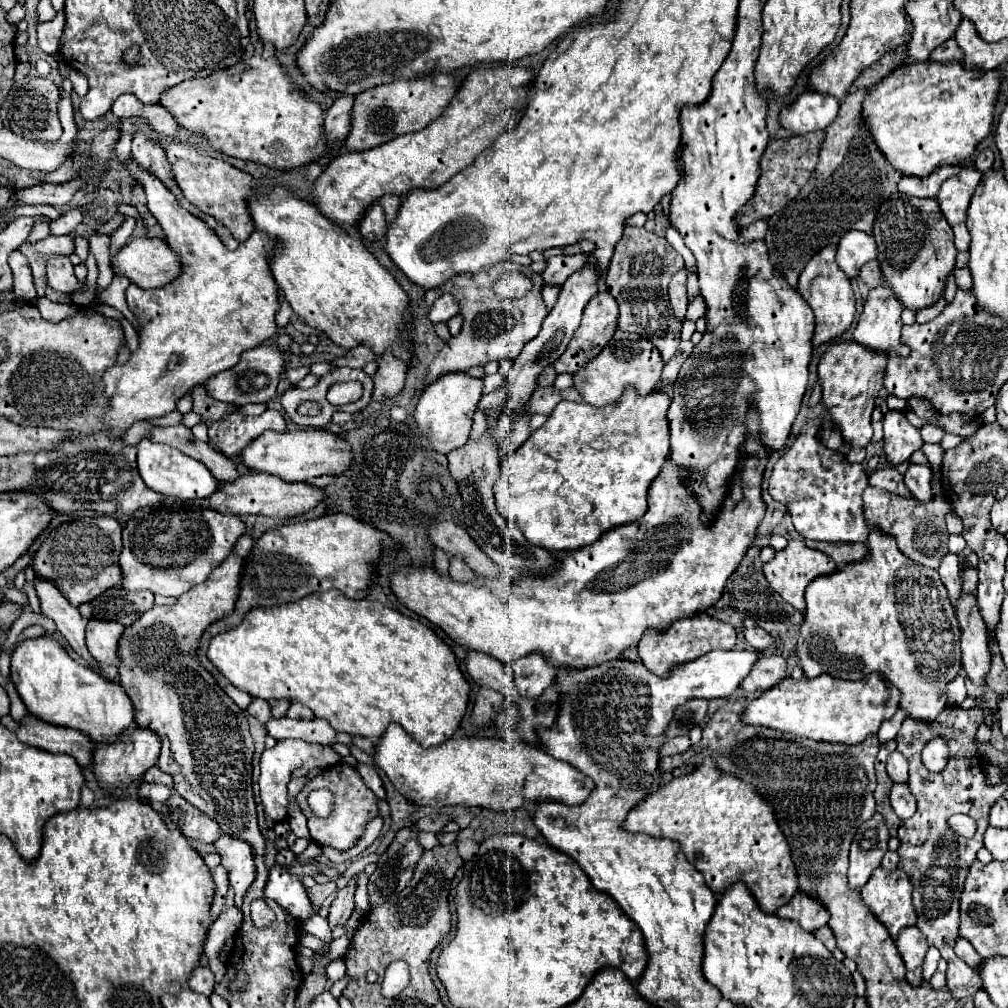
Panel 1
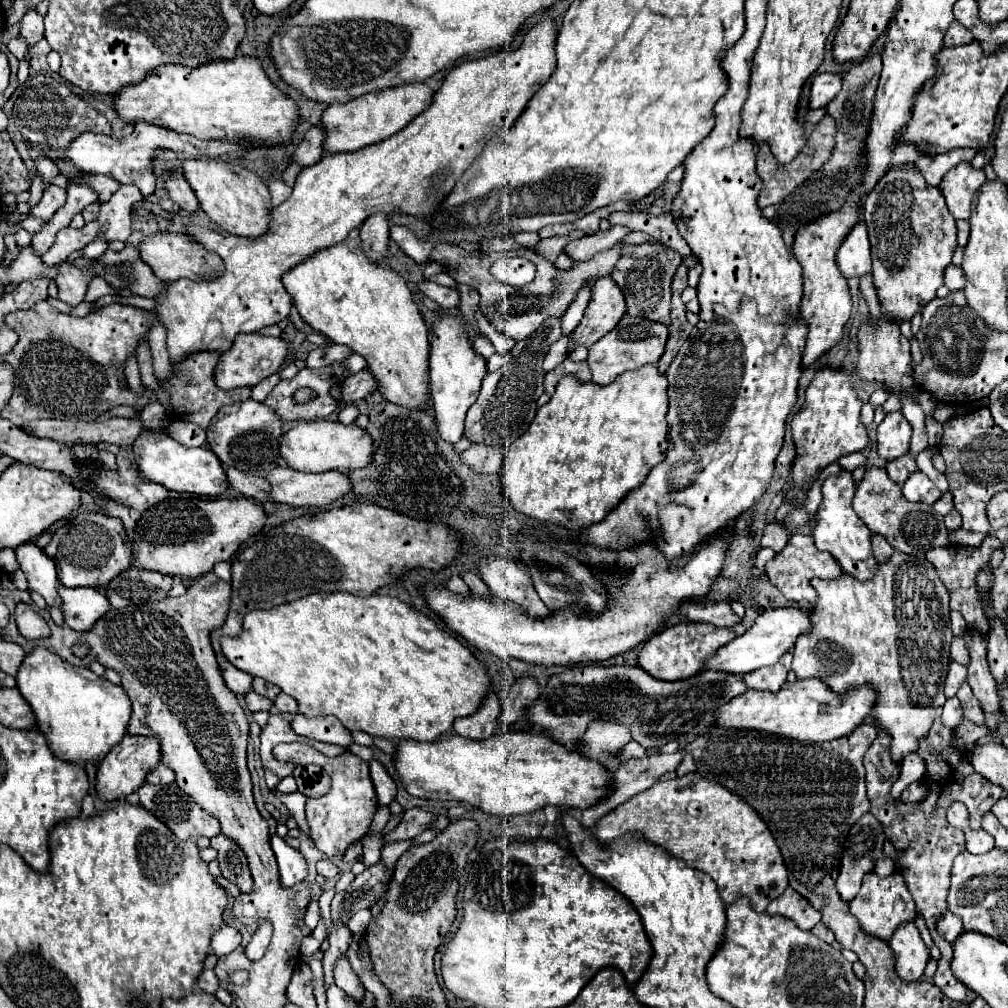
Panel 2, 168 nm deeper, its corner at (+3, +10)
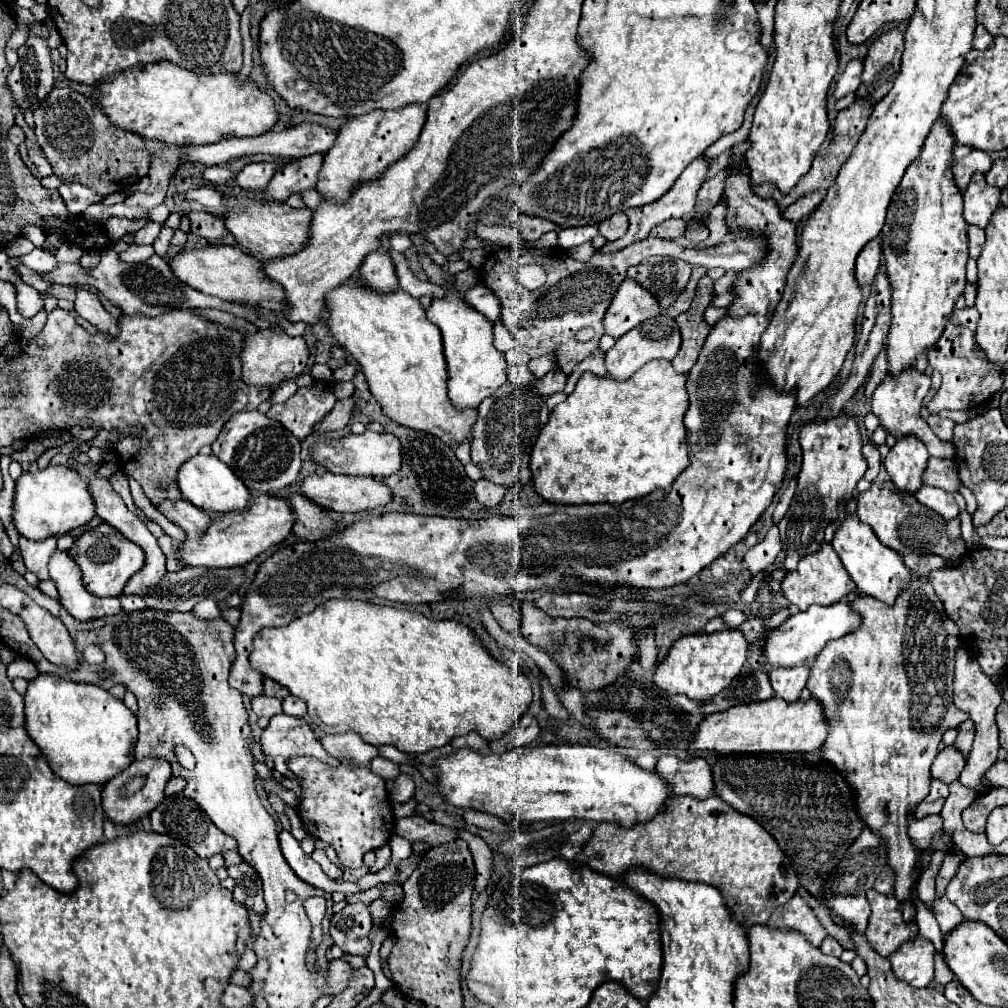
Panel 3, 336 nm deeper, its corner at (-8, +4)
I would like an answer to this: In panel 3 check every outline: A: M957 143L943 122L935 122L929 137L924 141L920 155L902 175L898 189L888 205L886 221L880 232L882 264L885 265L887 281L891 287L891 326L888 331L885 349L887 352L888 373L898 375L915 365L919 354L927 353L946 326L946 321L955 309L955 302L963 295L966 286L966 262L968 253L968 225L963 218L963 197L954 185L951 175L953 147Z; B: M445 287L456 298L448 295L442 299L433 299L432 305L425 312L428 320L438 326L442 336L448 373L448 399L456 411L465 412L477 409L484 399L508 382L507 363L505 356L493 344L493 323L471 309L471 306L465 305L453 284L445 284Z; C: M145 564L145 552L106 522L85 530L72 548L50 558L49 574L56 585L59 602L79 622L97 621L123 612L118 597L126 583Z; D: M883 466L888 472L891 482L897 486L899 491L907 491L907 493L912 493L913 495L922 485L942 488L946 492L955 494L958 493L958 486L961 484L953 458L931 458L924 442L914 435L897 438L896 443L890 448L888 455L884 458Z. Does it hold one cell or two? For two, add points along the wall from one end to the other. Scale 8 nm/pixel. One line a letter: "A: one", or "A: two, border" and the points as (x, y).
A: one
B: one
C: two, border (67, 550), (67, 554), (80, 572), (81, 582), (85, 589), (96, 595), (117, 597)
D: two, border (930, 457), (920, 478), (923, 484)

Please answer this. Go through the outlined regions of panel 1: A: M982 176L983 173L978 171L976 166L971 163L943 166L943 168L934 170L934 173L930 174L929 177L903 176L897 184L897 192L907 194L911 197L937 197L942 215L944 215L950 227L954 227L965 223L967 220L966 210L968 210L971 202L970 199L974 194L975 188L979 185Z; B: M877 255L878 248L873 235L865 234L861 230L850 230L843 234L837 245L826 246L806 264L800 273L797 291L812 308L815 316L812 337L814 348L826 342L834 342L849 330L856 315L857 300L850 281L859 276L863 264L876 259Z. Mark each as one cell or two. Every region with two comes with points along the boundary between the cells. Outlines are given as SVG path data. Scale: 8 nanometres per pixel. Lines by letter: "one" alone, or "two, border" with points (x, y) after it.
A: two, border (961, 165), (957, 173), (940, 185), (937, 196)
B: two, border (837, 245), (834, 254), (835, 261), (839, 268), (851, 278)

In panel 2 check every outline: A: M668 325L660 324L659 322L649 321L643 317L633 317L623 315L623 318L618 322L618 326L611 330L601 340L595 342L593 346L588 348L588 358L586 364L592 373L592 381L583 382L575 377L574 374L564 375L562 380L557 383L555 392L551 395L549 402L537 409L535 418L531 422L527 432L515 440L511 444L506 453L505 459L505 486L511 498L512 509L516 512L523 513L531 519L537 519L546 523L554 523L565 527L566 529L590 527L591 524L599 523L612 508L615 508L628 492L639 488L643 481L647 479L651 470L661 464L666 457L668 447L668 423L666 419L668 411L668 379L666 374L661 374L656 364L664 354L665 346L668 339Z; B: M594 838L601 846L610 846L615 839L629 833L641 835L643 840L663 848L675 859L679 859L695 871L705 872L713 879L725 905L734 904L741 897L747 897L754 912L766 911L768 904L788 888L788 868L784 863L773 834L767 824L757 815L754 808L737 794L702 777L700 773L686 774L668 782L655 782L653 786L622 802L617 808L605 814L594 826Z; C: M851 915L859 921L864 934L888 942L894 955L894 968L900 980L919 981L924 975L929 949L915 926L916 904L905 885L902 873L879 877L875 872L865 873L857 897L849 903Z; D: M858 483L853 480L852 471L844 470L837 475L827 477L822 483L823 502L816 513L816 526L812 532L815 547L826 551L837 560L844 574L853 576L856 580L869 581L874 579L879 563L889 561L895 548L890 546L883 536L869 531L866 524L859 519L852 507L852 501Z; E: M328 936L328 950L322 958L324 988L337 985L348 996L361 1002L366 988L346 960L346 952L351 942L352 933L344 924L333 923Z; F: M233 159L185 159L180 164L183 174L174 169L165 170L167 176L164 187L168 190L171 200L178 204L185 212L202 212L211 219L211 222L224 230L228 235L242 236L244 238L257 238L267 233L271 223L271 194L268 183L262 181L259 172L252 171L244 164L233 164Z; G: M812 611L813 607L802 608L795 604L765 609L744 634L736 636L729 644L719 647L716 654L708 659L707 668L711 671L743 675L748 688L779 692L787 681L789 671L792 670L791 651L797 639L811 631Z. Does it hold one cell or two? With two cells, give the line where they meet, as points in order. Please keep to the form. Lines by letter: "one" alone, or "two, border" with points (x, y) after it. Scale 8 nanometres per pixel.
A: two, border (655, 365), (644, 363), (638, 368), (626, 369), (609, 383), (592, 381)
B: one
C: two, border (913, 922), (907, 921), (903, 923), (890, 936), (889, 941)
D: two, border (872, 535), (870, 537), (871, 554), (878, 563)
E: two, border (345, 957), (342, 957), (335, 964), (333, 977), (336, 984)
F: two, border (181, 175), (186, 179), (191, 191), (198, 200), (201, 211)
G: two, border (790, 652), (787, 651), (772, 665), (759, 667), (743, 675)

